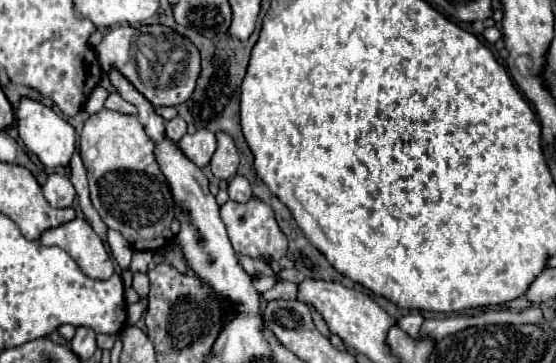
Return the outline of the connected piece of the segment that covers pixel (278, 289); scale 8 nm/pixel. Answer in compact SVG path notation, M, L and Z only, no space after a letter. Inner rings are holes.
M282 281L282 283L276 283L270 291L264 293L264 301L276 301L276 299L296 300L297 293L297 284L290 283L290 281Z

